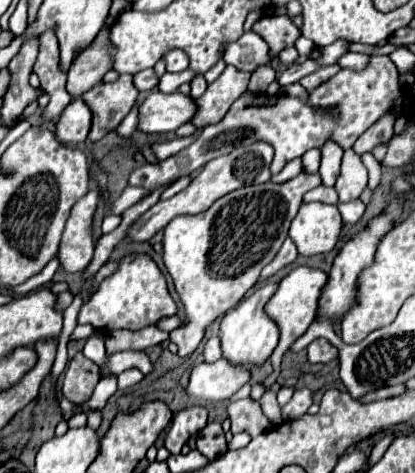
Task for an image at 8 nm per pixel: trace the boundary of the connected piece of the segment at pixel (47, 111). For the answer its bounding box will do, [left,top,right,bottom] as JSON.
[33,31,71,117]

